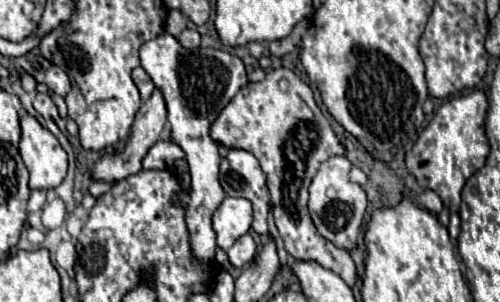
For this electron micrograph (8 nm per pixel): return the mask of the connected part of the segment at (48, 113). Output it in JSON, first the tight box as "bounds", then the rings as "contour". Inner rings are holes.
{"bounds":[34,92,68,135],"contour":[[[38,92],[38,94],[34,96],[34,108],[36,108],[36,112],[42,114],[45,119],[52,119],[58,125],[59,129],[64,134],[68,135],[66,130],[66,120],[60,117],[58,108],[48,92],[44,92],[44,94]]]}

